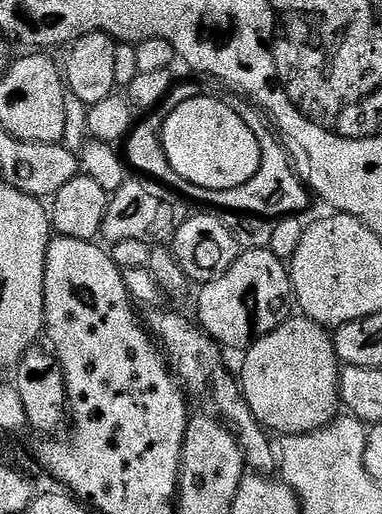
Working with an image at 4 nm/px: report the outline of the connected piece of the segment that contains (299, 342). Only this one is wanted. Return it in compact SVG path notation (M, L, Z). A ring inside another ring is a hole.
M288 317L273 333L261 337L252 347L247 348L243 359L241 386L243 395L257 421L268 432L280 431L280 436L305 435L321 430L334 422L341 411L339 397L339 373L341 364L335 356L332 336L318 323L306 317Z

